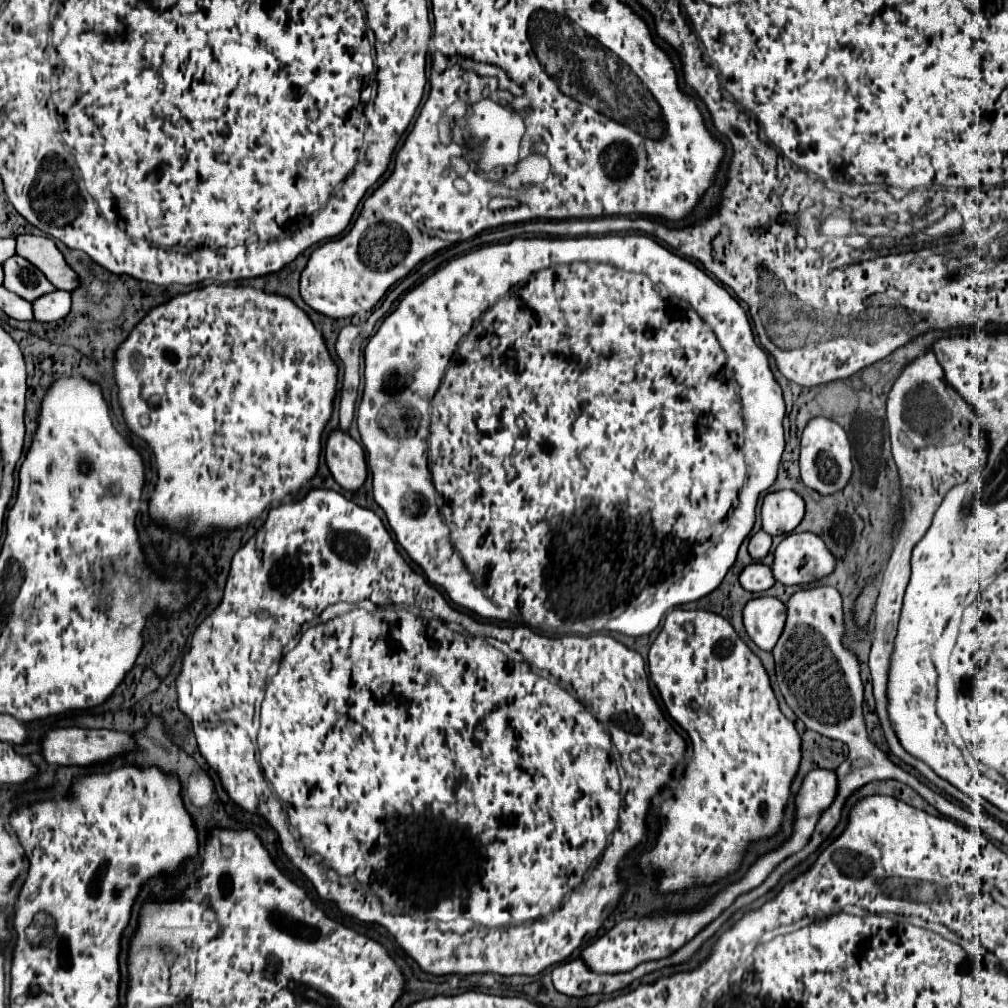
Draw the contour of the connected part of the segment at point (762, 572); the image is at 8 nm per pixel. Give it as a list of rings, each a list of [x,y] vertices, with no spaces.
[[[755,561],[755,563],[747,565],[747,567],[741,571],[739,583],[741,583],[741,587],[743,587],[745,591],[761,593],[761,591],[769,589],[769,587],[775,583],[775,579],[773,579],[771,569],[769,569],[767,565]]]

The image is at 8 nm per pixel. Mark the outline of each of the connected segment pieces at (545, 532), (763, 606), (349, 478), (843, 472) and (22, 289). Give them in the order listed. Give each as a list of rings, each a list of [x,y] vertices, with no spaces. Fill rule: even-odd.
[[[641,233],[578,238],[518,237],[507,243],[485,245],[477,251],[471,251],[467,255],[449,261],[445,267],[441,267],[431,277],[427,277],[421,285],[411,289],[401,299],[397,309],[385,317],[385,321],[381,323],[381,327],[365,347],[363,375],[365,375],[365,389],[363,389],[361,405],[357,409],[357,425],[359,425],[361,441],[367,451],[369,471],[373,477],[373,497],[385,511],[397,543],[425,571],[431,585],[445,589],[451,601],[457,603],[459,607],[465,607],[485,619],[497,619],[497,617],[501,617],[503,621],[515,619],[515,623],[531,625],[537,631],[553,633],[553,635],[569,635],[569,633],[587,635],[603,629],[617,631],[631,637],[647,635],[659,625],[667,609],[689,601],[697,601],[703,595],[717,589],[729,567],[735,563],[739,545],[749,535],[755,523],[755,505],[759,493],[773,485],[777,477],[781,453],[785,447],[785,439],[783,439],[785,403],[783,403],[781,387],[771,373],[768,354],[753,339],[751,323],[747,319],[745,309],[729,295],[729,291],[723,285],[713,281],[705,271],[701,271],[689,259],[671,253],[655,239]],[[389,401],[393,403],[407,401],[411,405],[417,405],[419,411],[423,411],[423,401],[425,401],[427,409],[429,403],[433,405],[431,407],[433,413],[431,417],[427,417],[427,409],[425,409],[425,421],[421,421],[421,427],[415,437],[389,439],[389,435],[381,429],[379,423],[379,409],[383,403]],[[431,419],[433,419],[433,433],[431,433],[431,471],[429,471],[429,455],[427,455],[429,423],[427,421]]]
[[[757,597],[751,599],[743,609],[743,625],[753,643],[771,651],[775,639],[779,639],[779,631],[783,631],[785,605],[775,597]]]
[[[341,429],[331,431],[325,445],[325,461],[335,481],[347,491],[357,491],[367,479],[363,447]]]
[[[827,417],[809,419],[809,423],[803,429],[803,437],[801,437],[799,463],[801,463],[801,479],[807,487],[811,487],[823,495],[831,495],[835,491],[841,491],[847,485],[851,471],[853,471],[851,443],[849,443],[843,427]]]
[[[13,255],[3,263],[3,271],[5,271],[5,279],[3,279],[3,287],[17,293],[19,297],[27,299],[27,301],[35,301],[37,297],[55,291],[55,287],[47,281],[47,277],[33,267],[27,259]]]

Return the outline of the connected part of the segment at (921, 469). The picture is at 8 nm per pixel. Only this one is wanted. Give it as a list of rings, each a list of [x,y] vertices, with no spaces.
[[[923,351],[923,355],[909,361],[899,377],[895,379],[889,395],[887,395],[887,423],[891,433],[891,445],[893,445],[893,459],[899,469],[899,477],[903,481],[903,489],[911,501],[905,523],[901,527],[895,551],[891,553],[891,559],[885,569],[881,593],[875,605],[875,639],[871,645],[869,655],[869,669],[873,677],[873,697],[877,705],[877,715],[881,729],[885,733],[887,745],[901,761],[915,767],[923,777],[927,777],[931,783],[935,783],[943,791],[959,803],[967,805],[967,795],[951,787],[941,777],[933,775],[933,771],[919,763],[915,757],[911,757],[897,741],[895,733],[889,727],[887,721],[887,703],[885,703],[885,687],[887,687],[887,671],[889,671],[889,657],[893,651],[893,639],[897,633],[897,617],[903,601],[903,591],[909,581],[909,559],[911,549],[917,545],[917,541],[925,535],[929,529],[933,515],[937,507],[941,505],[947,491],[963,481],[967,481],[971,471],[983,469],[989,455],[989,441],[979,431],[979,419],[975,409],[959,395],[959,391],[945,379],[941,365],[935,359],[933,351]]]

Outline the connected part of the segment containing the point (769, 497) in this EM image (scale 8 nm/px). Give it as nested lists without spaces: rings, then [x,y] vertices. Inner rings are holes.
[[[795,491],[767,493],[761,505],[761,527],[769,535],[791,533],[803,519],[805,503]]]

